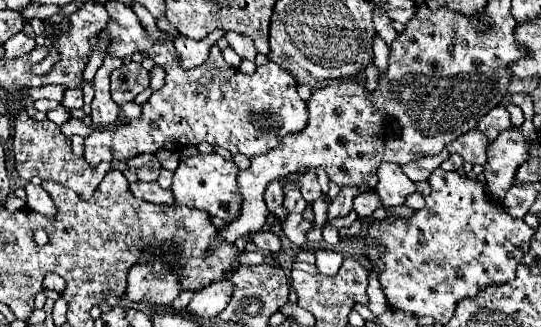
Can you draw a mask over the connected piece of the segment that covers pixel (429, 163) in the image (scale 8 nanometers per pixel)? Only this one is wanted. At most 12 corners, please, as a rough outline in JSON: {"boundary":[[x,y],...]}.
{"boundary":[[449,152],[417,158],[403,166],[403,172],[413,180],[427,180]]}

